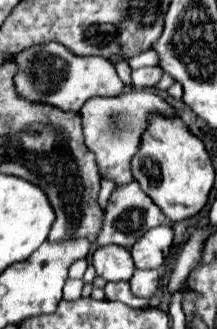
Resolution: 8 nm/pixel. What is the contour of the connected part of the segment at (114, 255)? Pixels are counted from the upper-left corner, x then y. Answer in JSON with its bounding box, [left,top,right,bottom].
[93,246,135,280]

